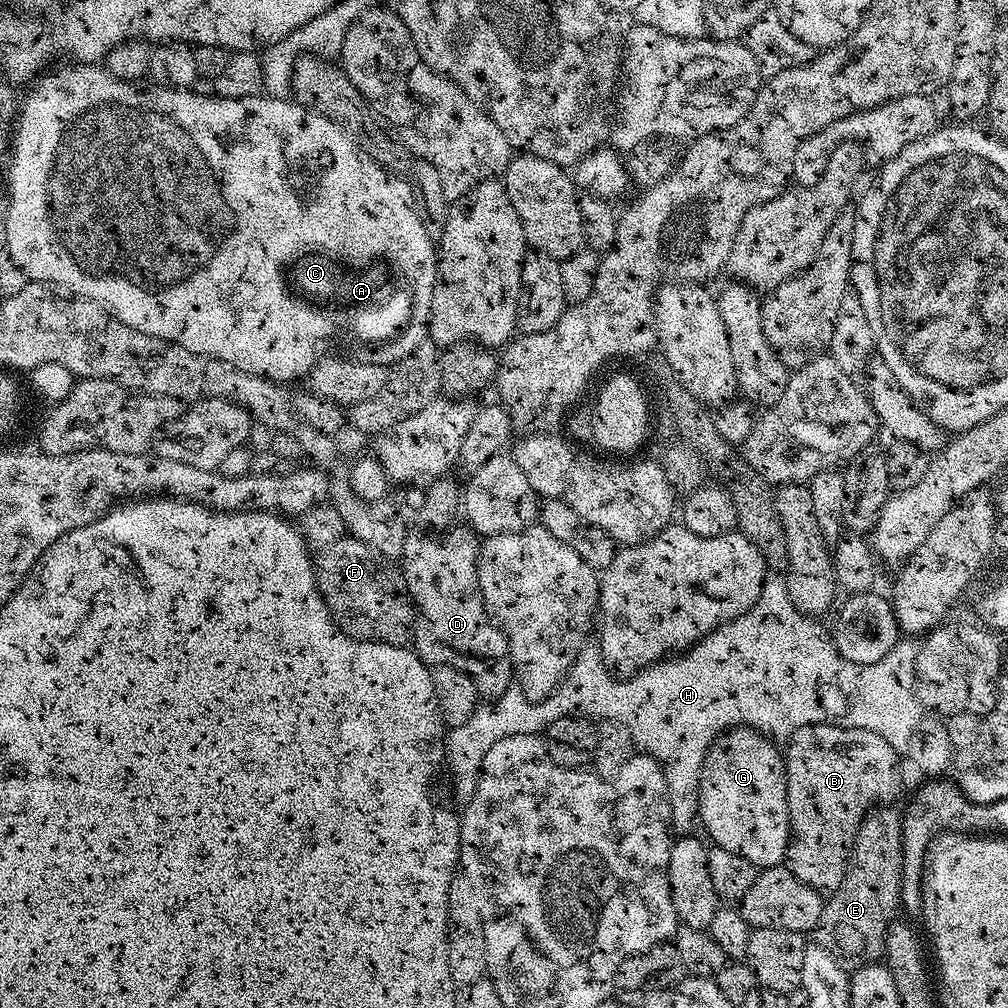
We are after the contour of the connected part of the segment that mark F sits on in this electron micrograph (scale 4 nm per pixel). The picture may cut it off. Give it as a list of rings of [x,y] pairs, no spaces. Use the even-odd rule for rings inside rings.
[[[346,534],[334,542],[334,546],[326,546],[315,553],[314,567],[316,585],[332,621],[351,640],[401,646],[411,641],[412,628],[416,625],[416,609],[412,597],[408,595],[399,571],[373,552],[370,545]]]

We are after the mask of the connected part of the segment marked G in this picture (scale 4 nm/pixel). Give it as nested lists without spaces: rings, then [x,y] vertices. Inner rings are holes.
[[[741,726],[739,728],[729,728],[722,732],[718,739],[710,746],[706,758],[702,762],[700,771],[700,819],[699,823],[704,824],[708,831],[707,839],[717,848],[734,850],[734,854],[742,854],[750,862],[754,862],[757,869],[774,868],[785,863],[788,854],[788,839],[790,838],[790,814],[788,813],[788,783],[786,782],[786,766],[784,765],[784,752],[776,749],[771,739],[765,736],[763,732],[756,732],[754,729]]]

